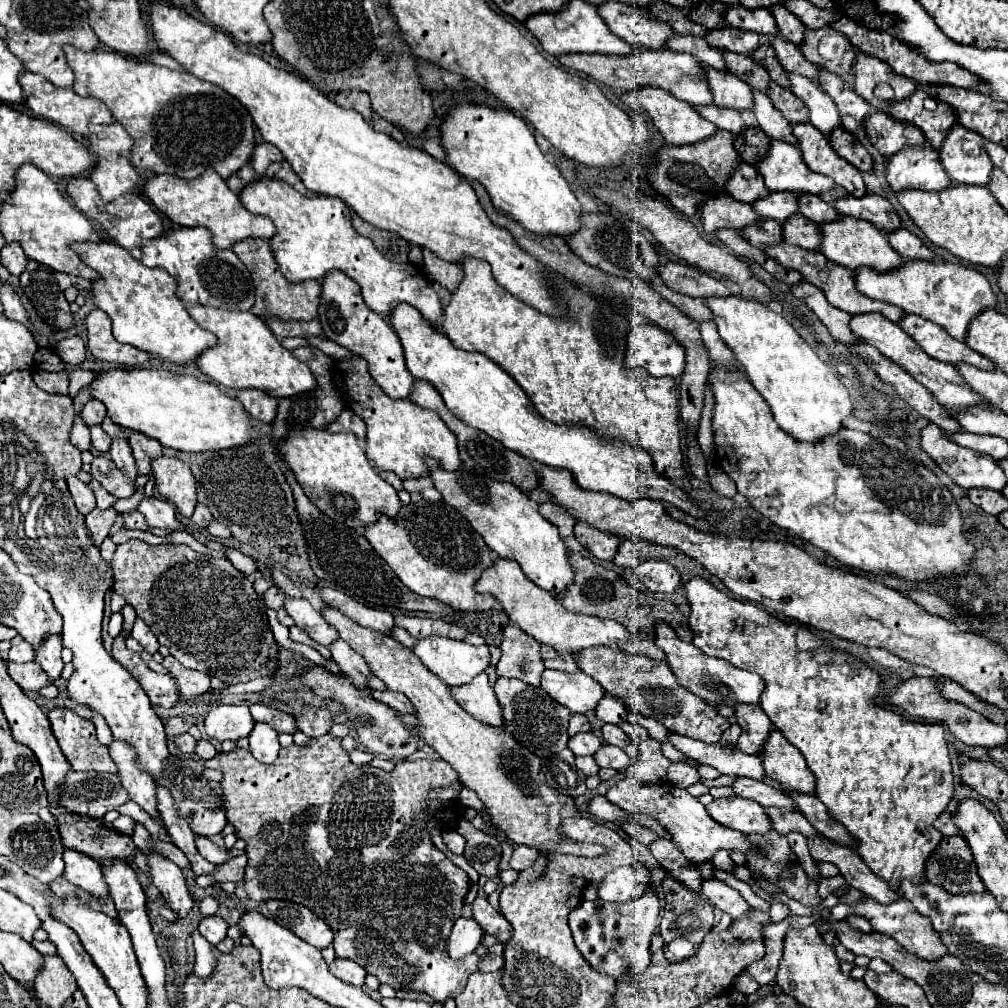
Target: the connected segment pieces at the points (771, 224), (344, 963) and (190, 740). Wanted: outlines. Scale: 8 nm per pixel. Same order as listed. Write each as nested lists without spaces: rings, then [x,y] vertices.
[[[764,219],[764,221],[760,221],[760,225],[750,225],[748,229],[742,229],[740,233],[750,245],[754,245],[758,249],[782,243],[782,225],[778,221]]]
[[[334,959],[328,965],[330,973],[336,975],[340,981],[348,983],[348,985],[358,985],[364,987],[364,979],[366,979],[366,971],[364,967],[360,967],[356,961],[352,959]]]
[[[182,733],[182,735],[176,735],[176,737],[174,737],[174,745],[176,745],[182,753],[194,753],[196,743],[198,743],[198,741],[196,741],[190,733]]]

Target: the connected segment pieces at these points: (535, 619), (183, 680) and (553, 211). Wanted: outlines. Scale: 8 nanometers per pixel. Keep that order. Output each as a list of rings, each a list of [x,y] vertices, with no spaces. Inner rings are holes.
[[[496,559],[488,571],[484,571],[478,579],[478,585],[474,587],[478,593],[490,593],[494,599],[498,599],[506,611],[506,615],[516,623],[524,633],[532,635],[538,643],[550,645],[556,651],[580,651],[586,647],[606,645],[612,649],[618,649],[618,641],[628,639],[628,631],[616,623],[614,619],[598,619],[590,615],[578,615],[568,609],[564,609],[554,595],[534,585],[520,569],[520,565],[512,559]]]
[[[168,655],[162,665],[168,669],[168,673],[178,681],[180,685],[180,697],[184,699],[194,699],[204,695],[210,689],[210,677],[200,671],[192,671],[182,667],[172,655]]]
[[[462,101],[462,103],[454,105],[448,111],[448,115],[442,119],[440,139],[442,139],[442,147],[446,153],[448,165],[458,175],[480,181],[484,185],[484,189],[488,191],[492,205],[496,209],[500,209],[504,215],[516,219],[524,229],[538,233],[538,235],[552,233],[552,235],[562,235],[562,237],[578,231],[582,207],[580,207],[578,199],[574,197],[568,181],[562,177],[558,167],[552,161],[548,161],[546,155],[540,151],[532,129],[520,117],[516,117],[510,109],[504,109],[504,107],[492,109],[486,105]]]

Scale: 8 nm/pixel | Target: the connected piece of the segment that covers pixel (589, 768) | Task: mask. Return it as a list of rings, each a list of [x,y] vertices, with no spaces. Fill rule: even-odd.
[[[574,757],[574,761],[576,761],[576,767],[580,771],[584,771],[584,775],[588,775],[588,777],[598,773],[598,765],[596,765],[596,761],[592,757]]]

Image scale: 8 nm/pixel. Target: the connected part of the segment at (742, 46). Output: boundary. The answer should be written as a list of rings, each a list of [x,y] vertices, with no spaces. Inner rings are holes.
[[[724,25],[724,29],[708,31],[704,35],[704,39],[716,49],[728,49],[732,53],[740,53],[746,57],[752,57],[752,53],[758,49],[758,43],[760,43],[758,33],[742,31],[742,29],[730,27],[730,25],[728,27]]]

